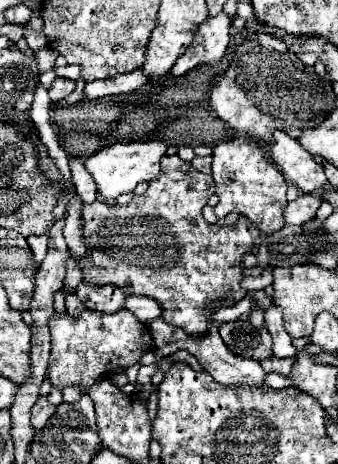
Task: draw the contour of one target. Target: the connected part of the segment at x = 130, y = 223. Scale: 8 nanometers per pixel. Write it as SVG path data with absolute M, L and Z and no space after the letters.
M180 156L162 158L162 174L158 180L152 180L148 190L140 196L134 196L128 204L108 206L102 200L84 204L84 244L88 244L88 258L76 258L82 280L96 286L112 284L120 286L128 296L148 296L162 306L164 322L180 326L188 336L198 338L208 332L212 316L220 306L232 306L248 296L242 288L244 268L242 256L252 250L254 240L260 232L244 216L238 218L232 226L208 224L202 218L202 208L206 200L214 194L214 180L210 174L202 174L192 168L190 162L184 162Z

